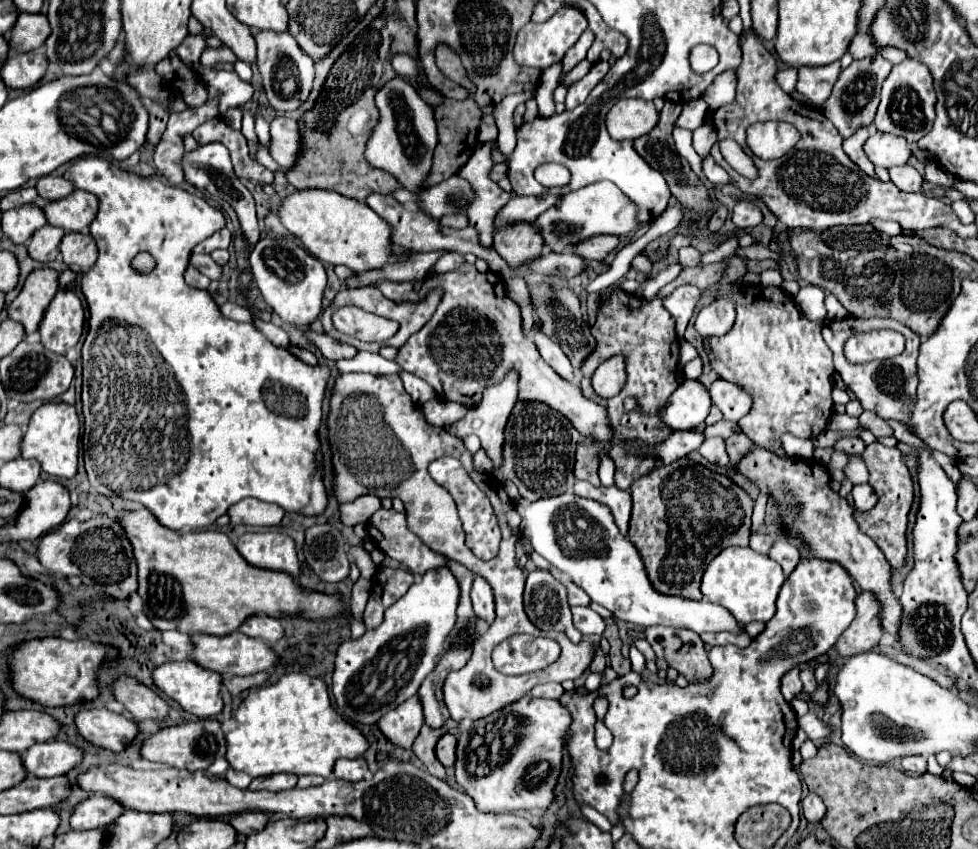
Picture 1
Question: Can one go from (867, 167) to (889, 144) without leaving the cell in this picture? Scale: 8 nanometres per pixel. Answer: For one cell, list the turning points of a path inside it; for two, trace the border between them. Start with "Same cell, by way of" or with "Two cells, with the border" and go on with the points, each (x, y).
Two cells, with the border (872, 128), (870, 137), (868, 137), (868, 140), (864, 143), (863, 150), (865, 150), (866, 155), (870, 158), (870, 161), (875, 166)

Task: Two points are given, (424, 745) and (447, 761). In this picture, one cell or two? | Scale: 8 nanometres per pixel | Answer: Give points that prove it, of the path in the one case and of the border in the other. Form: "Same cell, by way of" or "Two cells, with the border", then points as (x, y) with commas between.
Two cells, with the border (445, 768), (442, 765), (442, 763), (440, 763), (438, 757), (436, 757), (435, 746), (438, 744), (439, 738), (442, 737), (443, 734), (454, 731)

